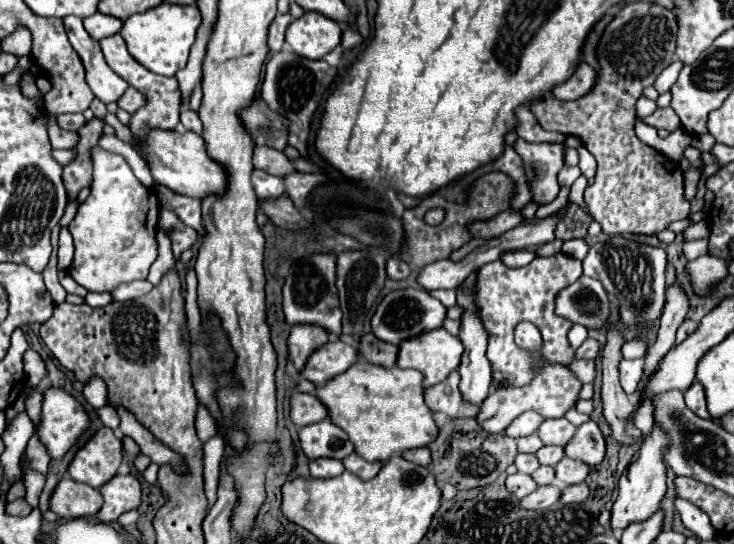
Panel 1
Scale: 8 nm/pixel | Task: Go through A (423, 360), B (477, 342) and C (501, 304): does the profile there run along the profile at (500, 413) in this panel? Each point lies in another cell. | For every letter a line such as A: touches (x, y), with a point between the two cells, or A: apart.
A: apart
B: touches (486, 397)
C: touches (533, 378)

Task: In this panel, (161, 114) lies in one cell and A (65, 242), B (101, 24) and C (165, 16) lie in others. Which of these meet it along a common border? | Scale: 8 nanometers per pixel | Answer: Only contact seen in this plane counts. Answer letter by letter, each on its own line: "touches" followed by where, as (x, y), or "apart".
A: apart
B: touches (110, 35)
C: touches (141, 63)

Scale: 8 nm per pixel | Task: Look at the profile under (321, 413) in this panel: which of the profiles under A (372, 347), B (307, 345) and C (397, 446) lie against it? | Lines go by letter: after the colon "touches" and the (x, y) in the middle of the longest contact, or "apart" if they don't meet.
A: apart
B: apart
C: touches (323, 403)

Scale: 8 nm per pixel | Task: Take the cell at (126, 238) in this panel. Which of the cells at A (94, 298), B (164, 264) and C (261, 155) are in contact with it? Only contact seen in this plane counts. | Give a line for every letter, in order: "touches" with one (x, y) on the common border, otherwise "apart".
A: touches (99, 292)
B: touches (157, 253)
C: apart

